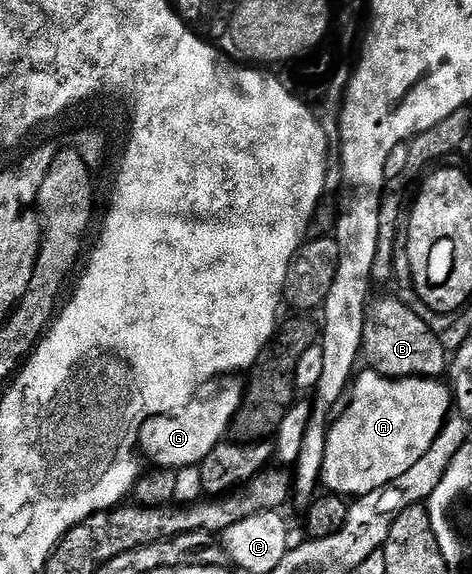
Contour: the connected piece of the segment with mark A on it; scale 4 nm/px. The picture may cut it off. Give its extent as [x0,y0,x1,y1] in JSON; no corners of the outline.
[321,368,453,496]

